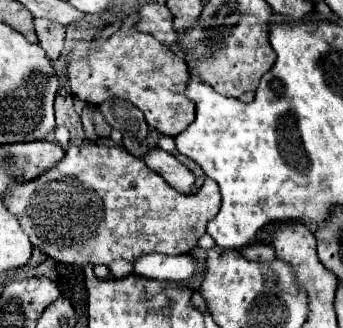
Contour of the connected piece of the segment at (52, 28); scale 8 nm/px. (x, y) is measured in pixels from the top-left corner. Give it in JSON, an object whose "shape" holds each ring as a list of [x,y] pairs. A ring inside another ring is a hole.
{"shape":[[[34,19],[34,29],[38,35],[38,43],[46,51],[48,59],[56,61],[62,53],[62,47],[64,47],[66,27],[58,25],[54,21],[48,21],[48,19]]]}

